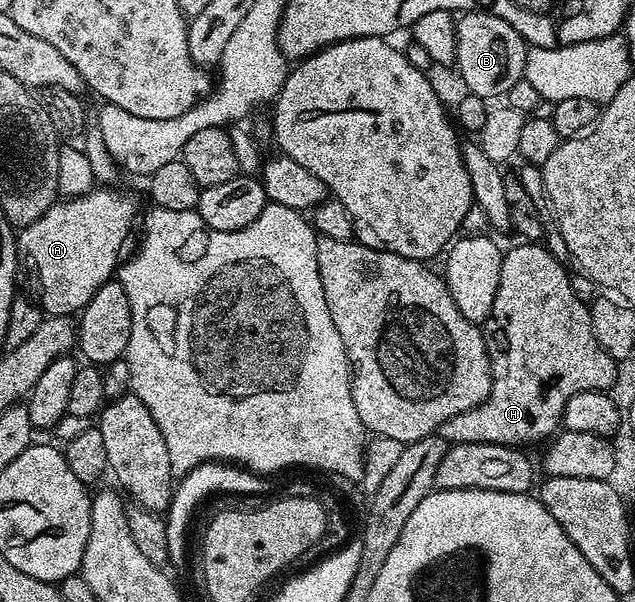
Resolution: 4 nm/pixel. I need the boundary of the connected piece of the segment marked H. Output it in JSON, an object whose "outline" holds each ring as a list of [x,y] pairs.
{"outline":[[[541,242],[519,244],[503,254],[496,301],[492,301],[492,313],[484,324],[492,369],[490,396],[480,405],[444,421],[440,434],[447,444],[495,443],[521,448],[526,445],[522,443],[549,440],[562,427],[564,409],[576,393],[609,392],[618,376],[619,364],[602,348],[600,341],[596,341],[596,333],[592,333],[590,308],[576,297],[571,272],[566,272],[565,265],[548,248],[541,247]]]}

